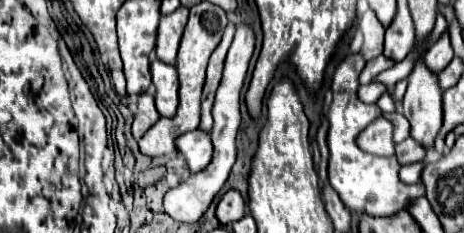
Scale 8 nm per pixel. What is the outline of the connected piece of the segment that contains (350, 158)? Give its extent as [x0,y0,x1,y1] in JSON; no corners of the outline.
[328,53,422,217]

